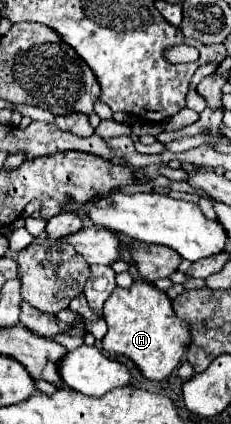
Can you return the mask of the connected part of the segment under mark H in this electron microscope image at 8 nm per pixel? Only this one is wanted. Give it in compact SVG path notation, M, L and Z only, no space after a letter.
M135 280L131 288L115 288L105 300L103 318L109 326L101 340L103 350L129 358L147 380L159 382L167 378L179 366L191 342L189 328L175 316L167 294L145 280Z

